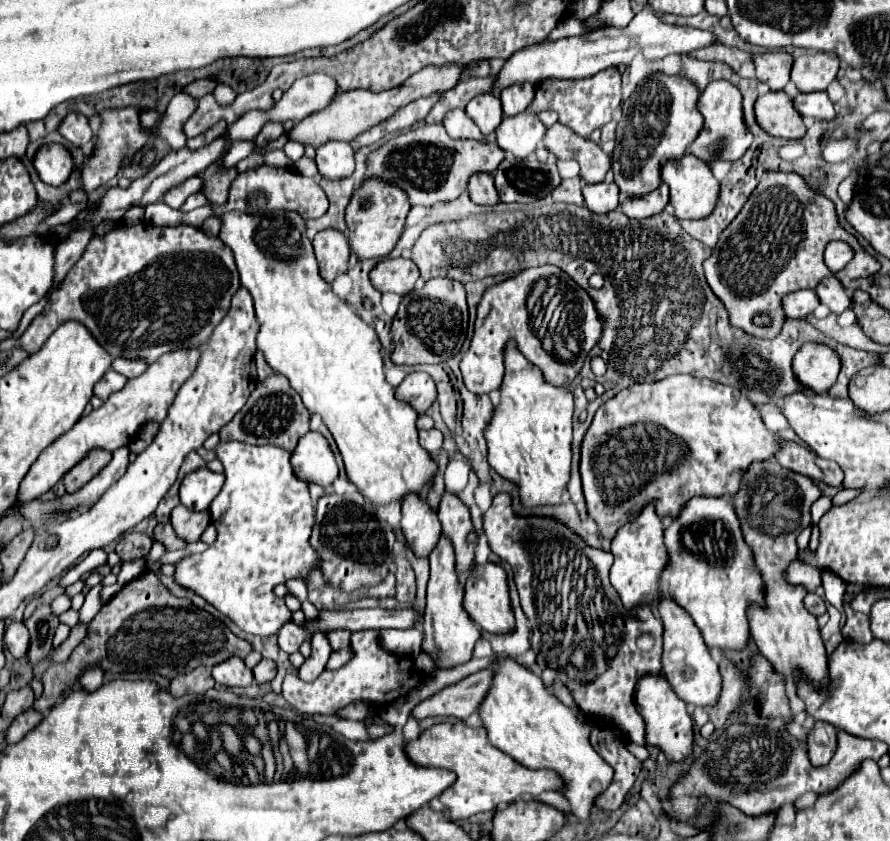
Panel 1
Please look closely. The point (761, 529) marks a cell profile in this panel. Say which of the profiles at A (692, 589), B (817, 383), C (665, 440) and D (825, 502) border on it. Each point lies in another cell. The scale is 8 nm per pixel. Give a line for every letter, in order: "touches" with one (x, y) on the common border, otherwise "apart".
A: touches (755, 566)
B: apart
C: touches (747, 468)
D: touches (811, 508)

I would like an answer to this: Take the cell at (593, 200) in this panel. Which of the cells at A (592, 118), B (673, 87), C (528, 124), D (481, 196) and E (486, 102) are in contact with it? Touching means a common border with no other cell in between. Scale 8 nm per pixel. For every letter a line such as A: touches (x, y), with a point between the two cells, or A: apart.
A: apart
B: touches (618, 188)
C: apart
D: apart
E: apart

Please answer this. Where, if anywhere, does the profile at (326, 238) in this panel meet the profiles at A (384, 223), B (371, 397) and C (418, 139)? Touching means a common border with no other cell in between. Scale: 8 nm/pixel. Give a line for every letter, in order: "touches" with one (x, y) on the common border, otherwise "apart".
A: touches (349, 244)
B: touches (317, 263)
C: apart

